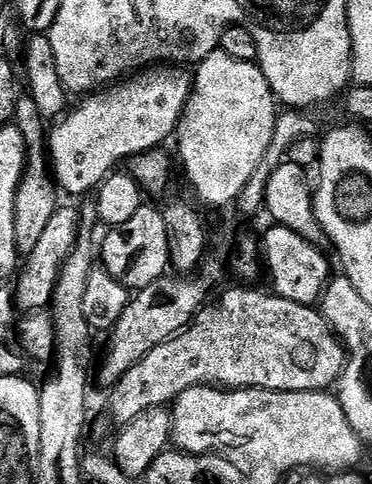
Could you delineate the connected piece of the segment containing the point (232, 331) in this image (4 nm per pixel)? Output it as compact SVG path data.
M243 286L247 288L231 288L216 304L208 303L201 307L194 315L194 319L187 327L178 335L173 336L165 343L155 346L150 350L136 365L116 382L115 386L110 389L111 395L111 420L116 426L122 426L133 422L133 418L137 418L137 414L145 414L145 410L153 410L170 405L185 390L196 388L202 384L210 384L224 390L234 390L237 388L260 388L261 390L277 390L278 392L325 392L334 389L339 383L339 376L343 373L343 367L347 365L347 350L343 344L335 337L335 331L329 326L329 322L325 322L322 311L318 307L310 304L302 304L301 302L289 302L289 298L281 298L276 296L274 291L254 292L251 286Z

